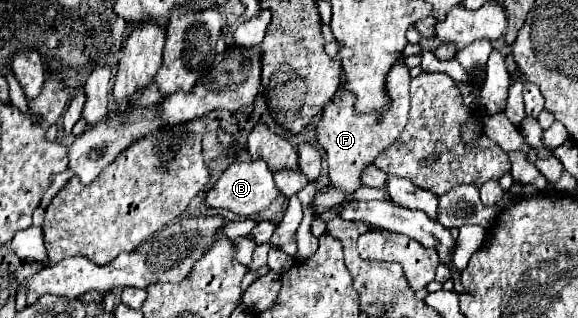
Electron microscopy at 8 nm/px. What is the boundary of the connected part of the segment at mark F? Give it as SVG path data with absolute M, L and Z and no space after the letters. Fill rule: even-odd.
M403 57L393 63L385 77L385 91L391 99L389 111L373 111L373 113L357 113L355 111L355 95L345 91L343 87L337 95L325 105L323 117L317 123L317 141L319 147L327 153L329 163L329 179L337 189L345 189L345 193L353 193L361 183L361 171L375 161L375 157L389 147L399 133L407 125L409 117L409 67L403 63Z

